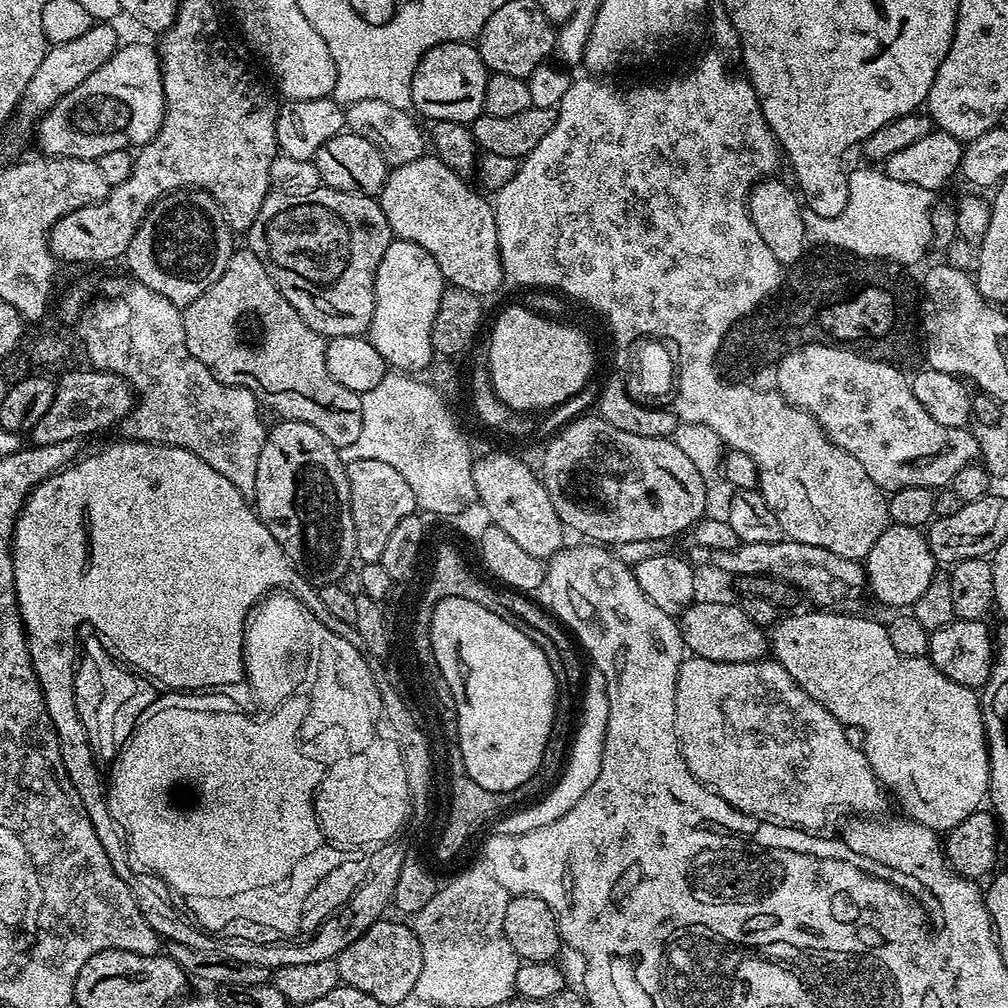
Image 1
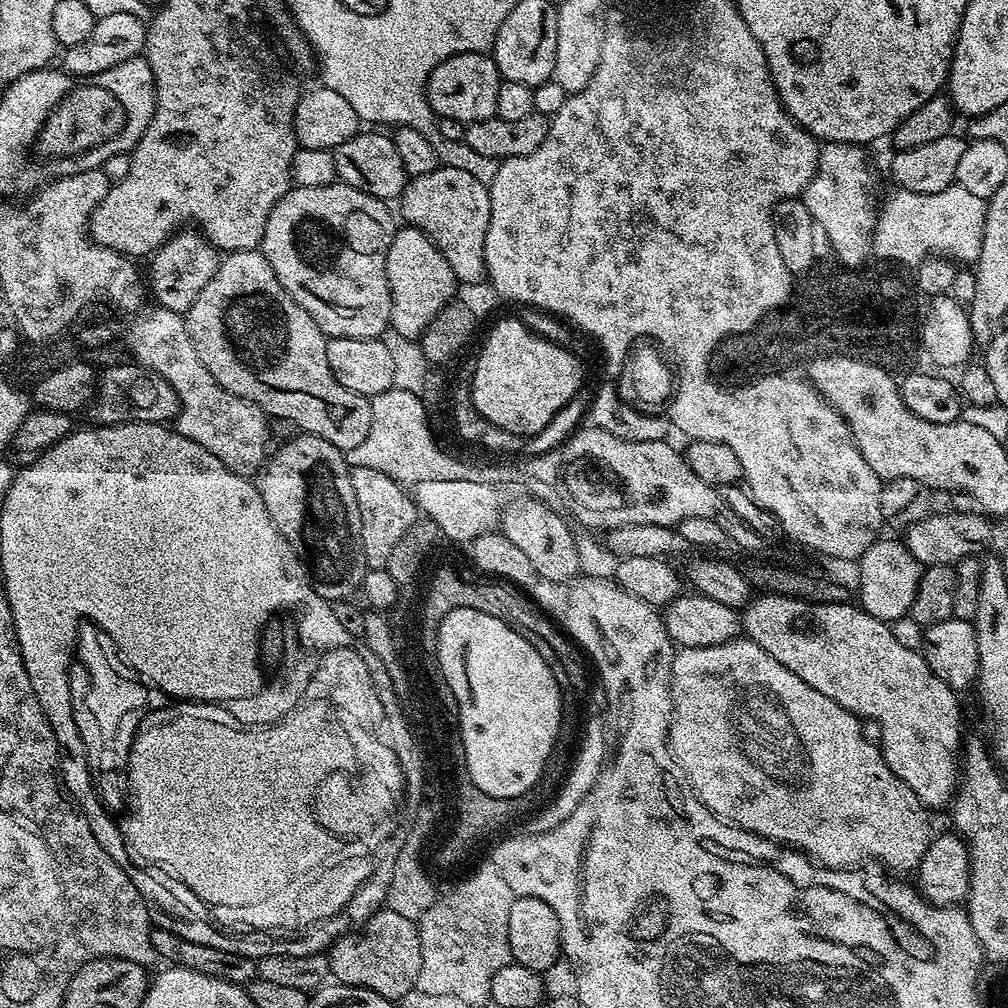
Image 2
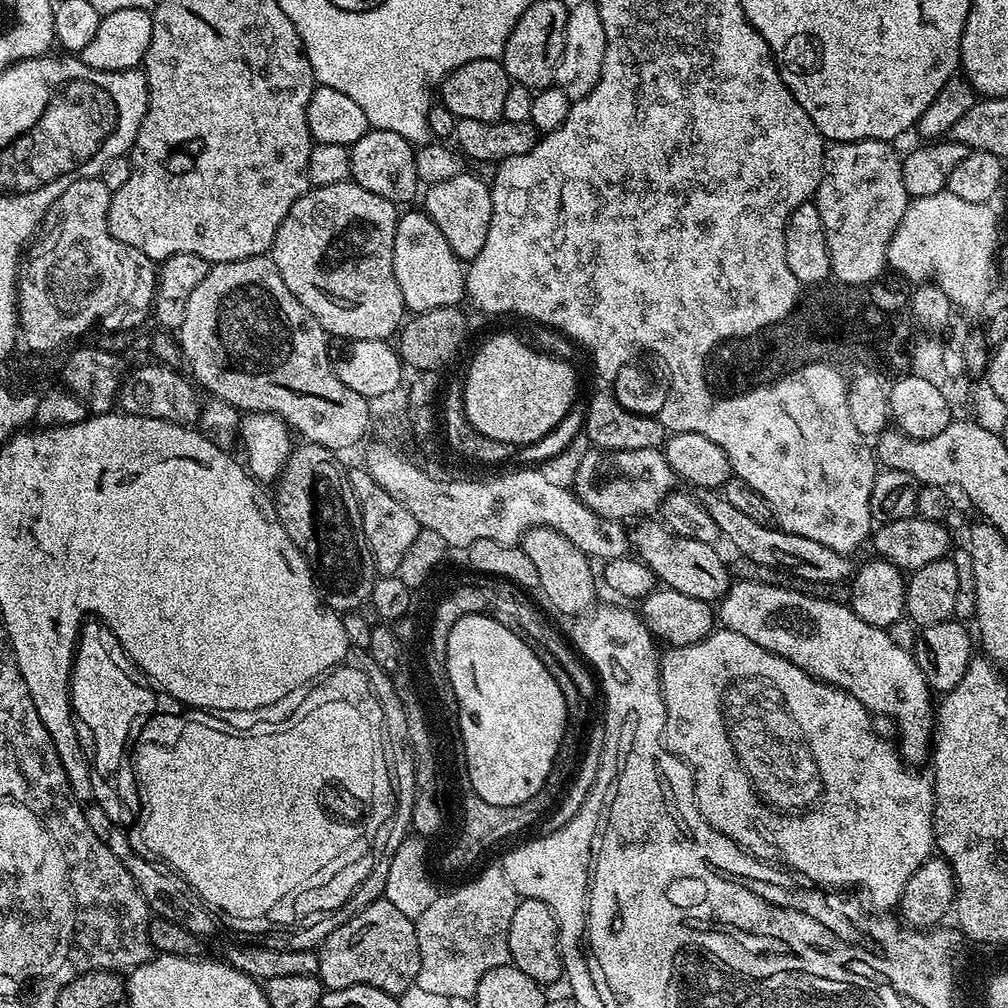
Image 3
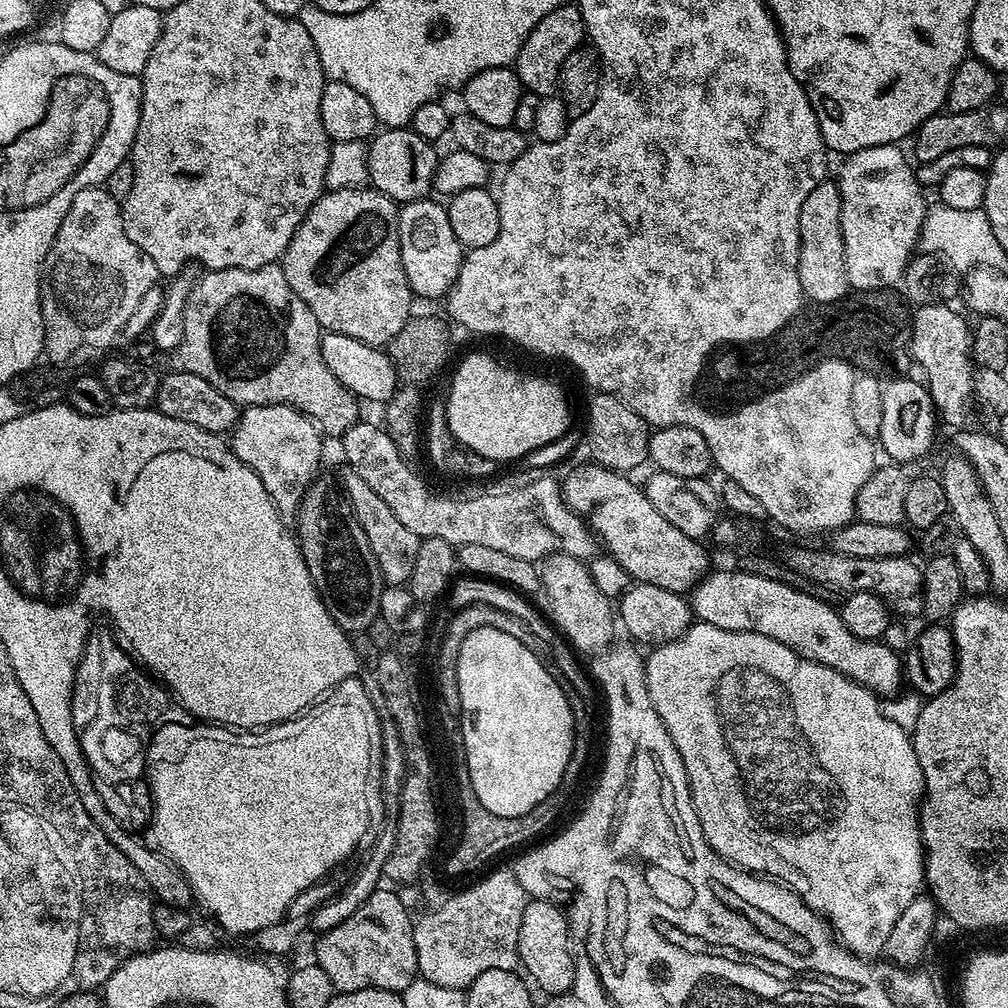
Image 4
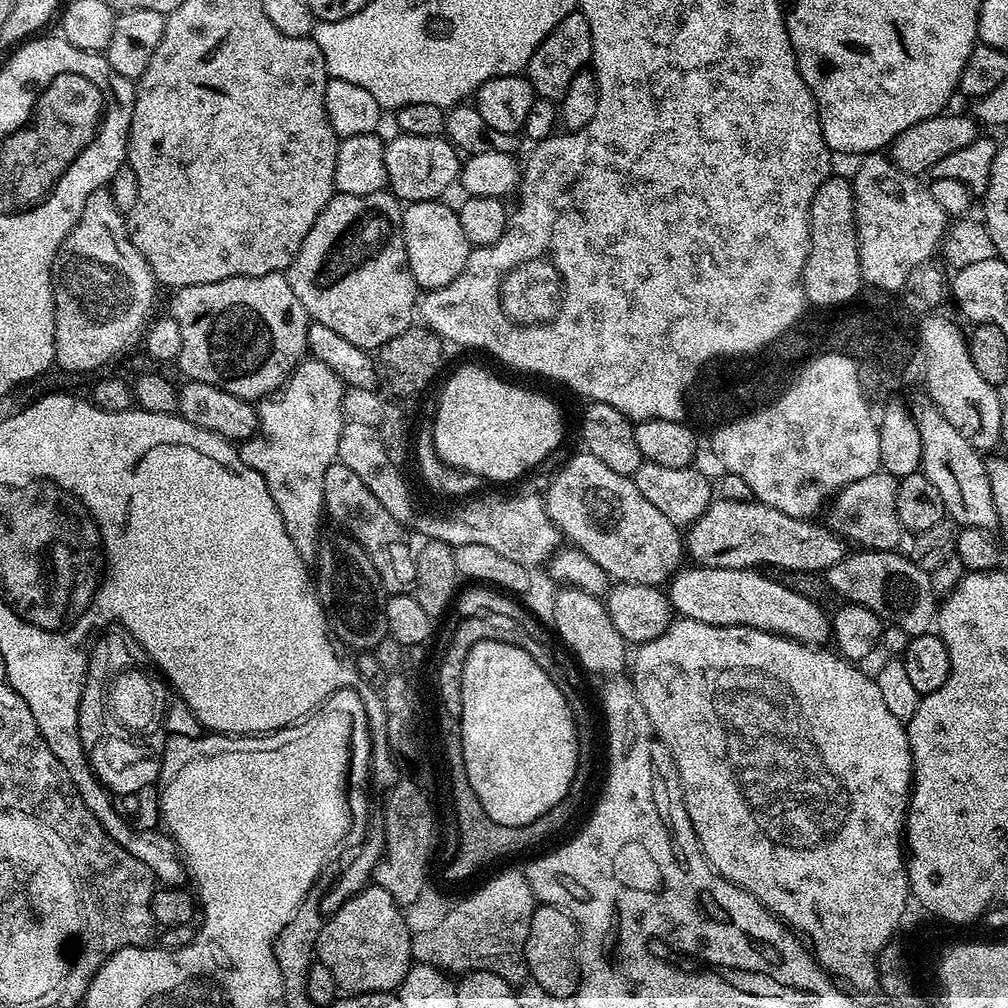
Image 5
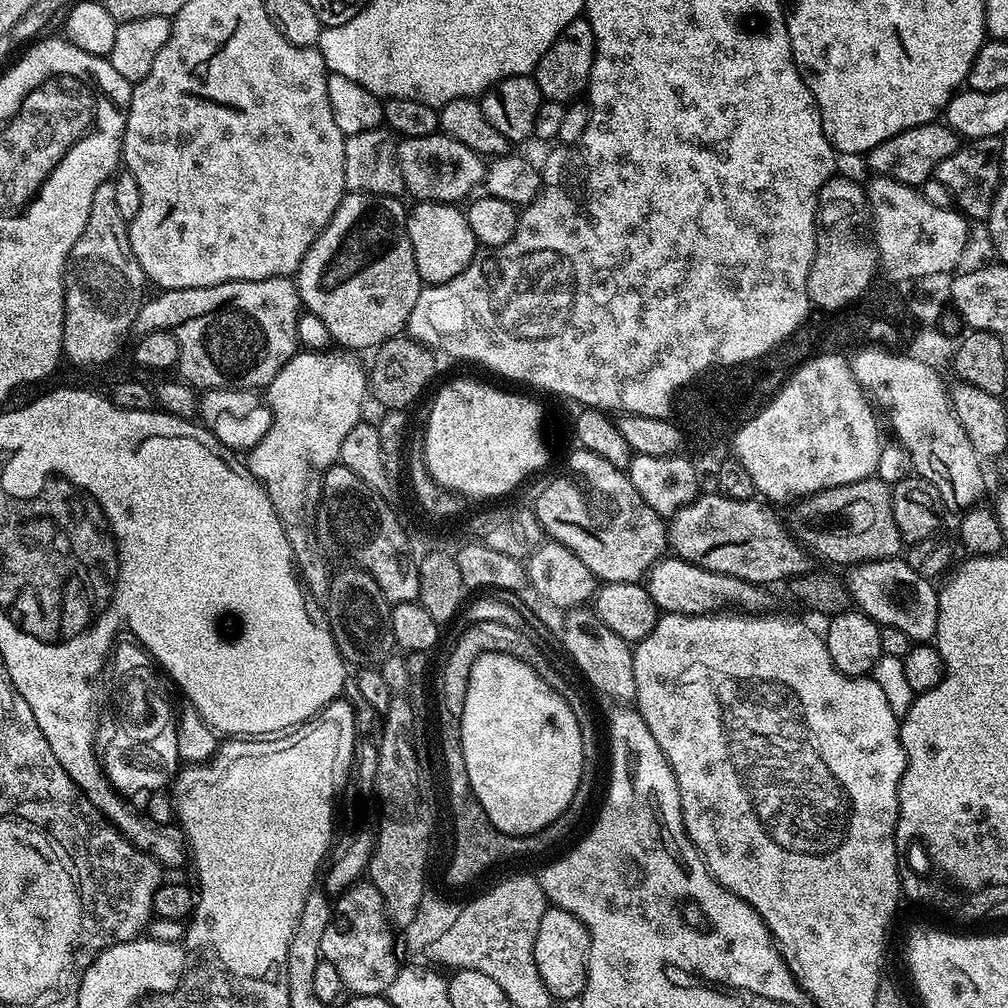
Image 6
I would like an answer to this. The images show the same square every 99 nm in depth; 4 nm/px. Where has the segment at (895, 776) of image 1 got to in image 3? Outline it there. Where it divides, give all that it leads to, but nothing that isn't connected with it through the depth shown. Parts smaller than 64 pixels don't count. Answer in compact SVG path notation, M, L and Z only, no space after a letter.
M745 580L733 583L728 593L718 601L718 620L730 632L742 634L742 638L750 638L750 642L758 642L766 650L784 656L794 666L809 672L817 680L833 684L846 694L858 698L869 713L877 717L889 716L900 731L898 751L901 760L909 766L920 766L929 759L934 739L934 699L926 678L918 666L915 655L901 650L890 642L887 630L878 626L870 626L870 622L862 622L858 614L854 614L848 604L835 604L829 600L810 598L801 592L789 588L779 588L769 584L755 584Z

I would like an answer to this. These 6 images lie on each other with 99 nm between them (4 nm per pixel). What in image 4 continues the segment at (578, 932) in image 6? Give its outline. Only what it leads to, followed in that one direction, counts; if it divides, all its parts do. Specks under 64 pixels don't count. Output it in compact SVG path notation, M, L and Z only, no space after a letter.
M535 898L525 903L522 926L518 926L518 954L520 968L537 989L540 987L545 992L545 997L562 996L572 992L572 983L576 977L576 957L568 931L568 917L559 904Z

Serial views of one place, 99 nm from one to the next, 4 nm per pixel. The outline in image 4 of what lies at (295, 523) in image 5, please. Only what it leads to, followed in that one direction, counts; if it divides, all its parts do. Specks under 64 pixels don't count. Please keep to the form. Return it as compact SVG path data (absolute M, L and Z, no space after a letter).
M286 404L247 405L241 411L230 437L232 437L232 440L230 439L232 452L258 474L281 515L295 515L304 500L305 490L319 473L317 470L322 458L322 442L324 440L315 421Z

